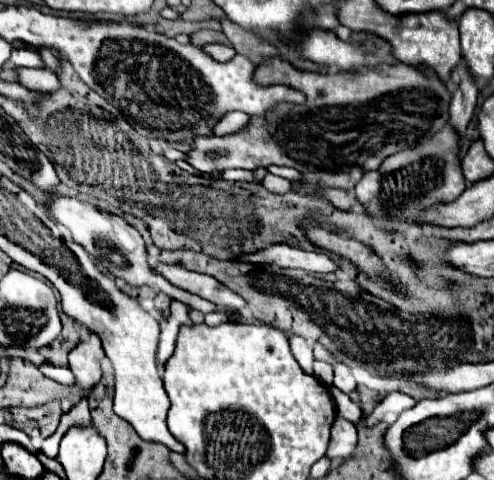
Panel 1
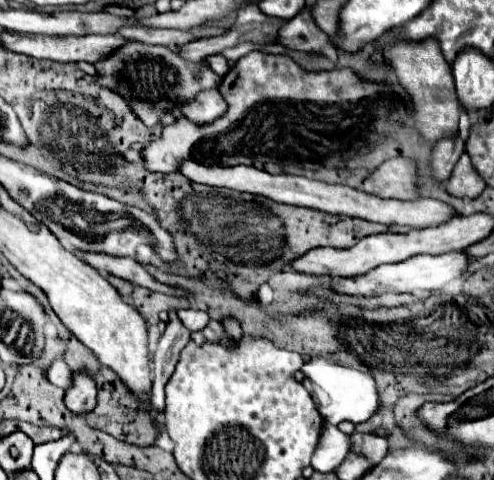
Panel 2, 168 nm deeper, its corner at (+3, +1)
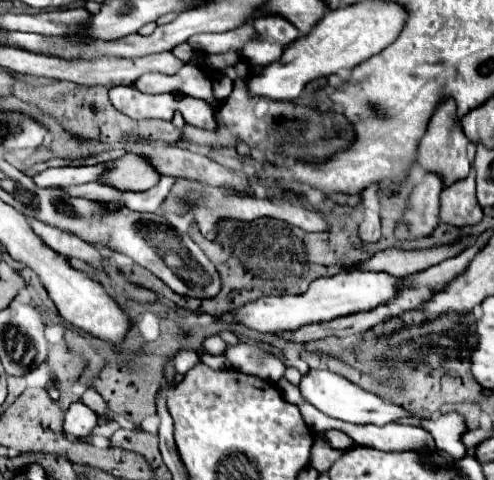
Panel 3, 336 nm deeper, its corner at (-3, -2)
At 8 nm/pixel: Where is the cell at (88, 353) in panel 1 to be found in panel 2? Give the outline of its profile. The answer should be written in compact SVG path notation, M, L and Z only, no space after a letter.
M73 374L73 388L65 392L65 406L73 414L83 416L95 408L95 396L97 388L93 378L89 378L87 374Z

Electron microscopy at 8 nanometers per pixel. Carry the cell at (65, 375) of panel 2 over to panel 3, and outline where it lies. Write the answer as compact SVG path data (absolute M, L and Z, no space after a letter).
M87 387L87 389L85 389L85 393L81 395L81 401L87 403L99 417L105 415L105 401L101 399L101 395L99 395L93 387Z

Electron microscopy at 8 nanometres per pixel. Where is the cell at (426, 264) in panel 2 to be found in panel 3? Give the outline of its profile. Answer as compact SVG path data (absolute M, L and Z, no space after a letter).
M351 271L351 273L337 273L333 277L321 277L311 281L309 289L301 295L279 295L279 297L261 297L253 303L247 303L245 307L233 311L237 321L245 323L251 329L257 331L293 331L309 323L327 323L337 317L345 317L351 313L375 309L383 303L393 301L403 289L403 279L393 277L389 273L377 273L377 271Z

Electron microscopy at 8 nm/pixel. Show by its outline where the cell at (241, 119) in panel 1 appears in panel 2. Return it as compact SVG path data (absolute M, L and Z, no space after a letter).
M205 90L205 94L197 94L193 102L181 102L179 108L189 120L197 124L209 124L225 112L225 100L217 90Z

